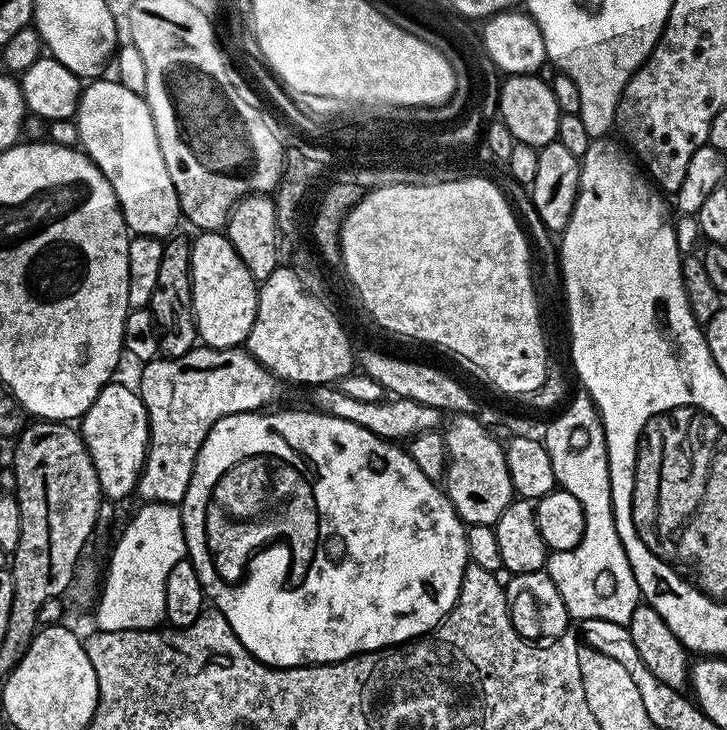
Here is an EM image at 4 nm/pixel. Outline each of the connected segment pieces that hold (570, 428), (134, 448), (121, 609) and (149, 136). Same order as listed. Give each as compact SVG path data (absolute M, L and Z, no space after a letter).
M579 395L572 401L571 399L567 401L568 409L545 430L542 442L550 454L557 485L566 489L570 494L574 494L574 498L578 498L582 506L582 514L586 518L586 530L582 530L582 542L578 542L574 550L562 550L549 555L546 574L554 582L558 594L562 594L562 602L566 602L566 610L573 621L605 620L626 626L637 604L641 603L640 587L634 578L634 570L626 558L626 550L618 538L616 519L612 513L608 447L604 441L604 427L600 421L600 411L596 408L596 403L593 402L591 396Z
M109 382L94 398L78 428L88 447L94 470L98 474L100 491L109 501L117 502L123 496L132 496L140 474L144 471L144 459L148 453L148 415L139 391L135 387Z
M144 502L139 506L132 521L121 530L108 560L108 573L102 576L95 625L102 632L159 629L166 620L166 578L188 551L177 505Z
M96 78L80 93L80 105L74 117L79 147L102 170L110 182L124 215L129 233L138 236L168 238L173 235L182 213L174 182L166 170L166 161L158 146L154 118L141 93L126 90L115 78Z

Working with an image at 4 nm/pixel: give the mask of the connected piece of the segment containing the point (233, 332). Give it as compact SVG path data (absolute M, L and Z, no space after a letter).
M204 230L199 233L197 240L191 241L192 253L190 254L190 274L192 275L192 305L194 306L194 318L196 319L196 335L201 345L209 348L238 348L247 341L250 334L250 326L254 326L254 314L258 306L258 281L246 270L246 262L238 258L238 250L228 241L227 235L220 230Z

